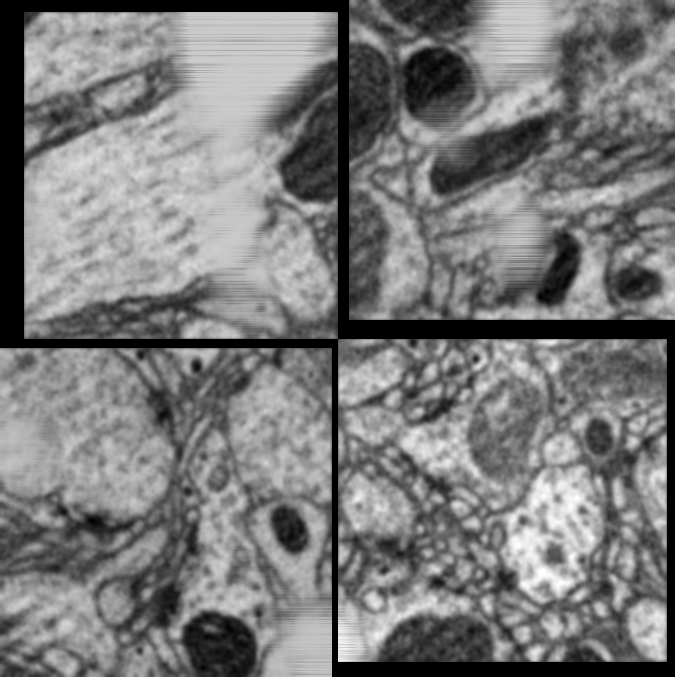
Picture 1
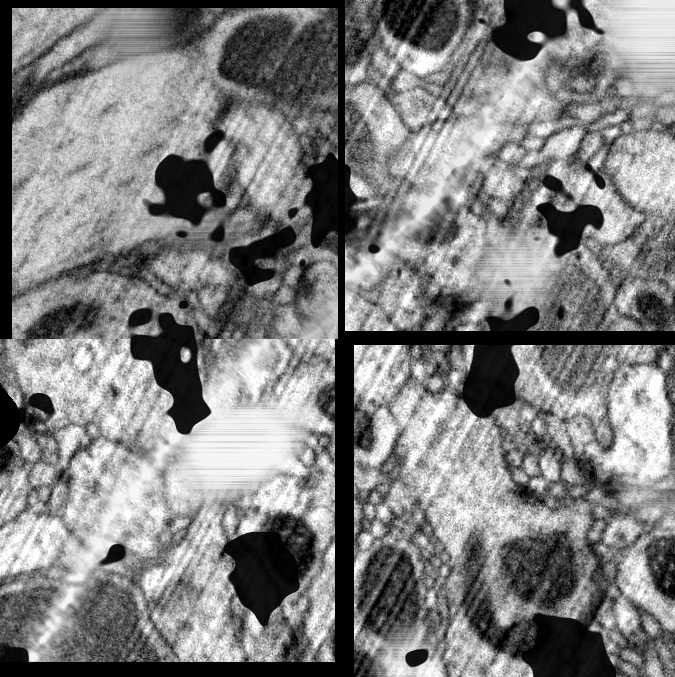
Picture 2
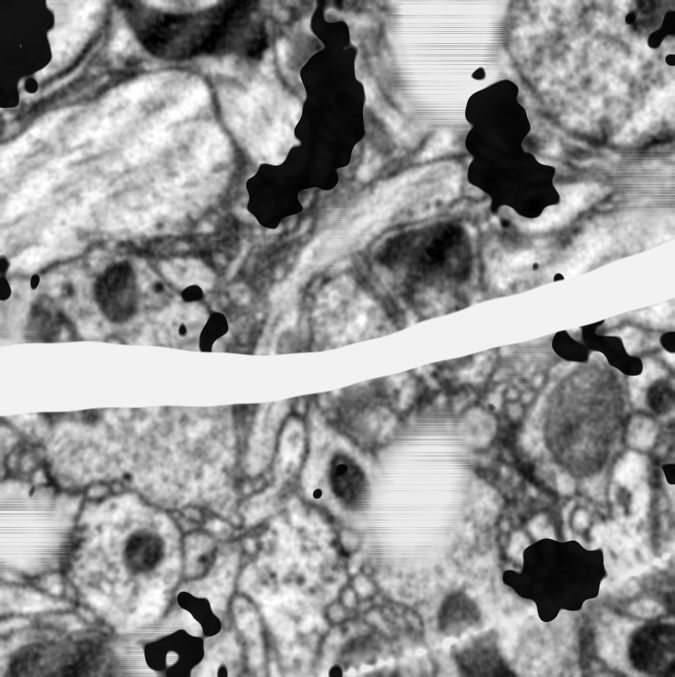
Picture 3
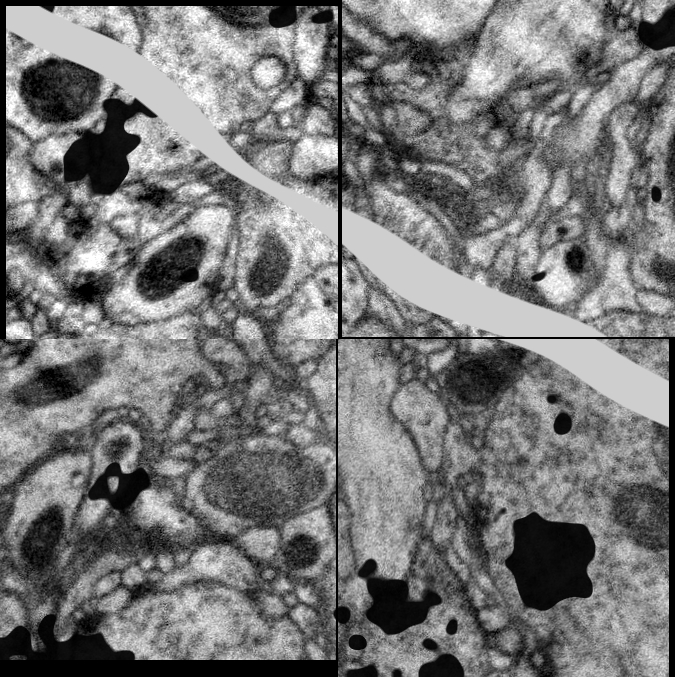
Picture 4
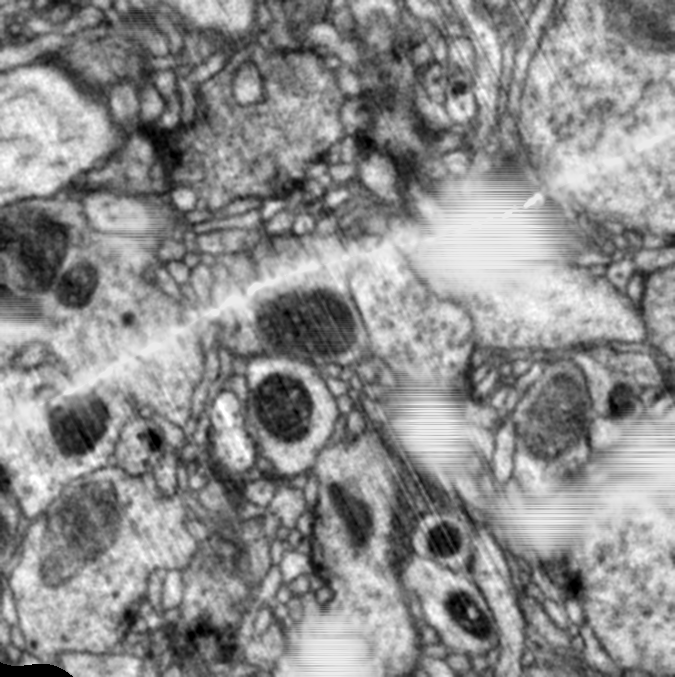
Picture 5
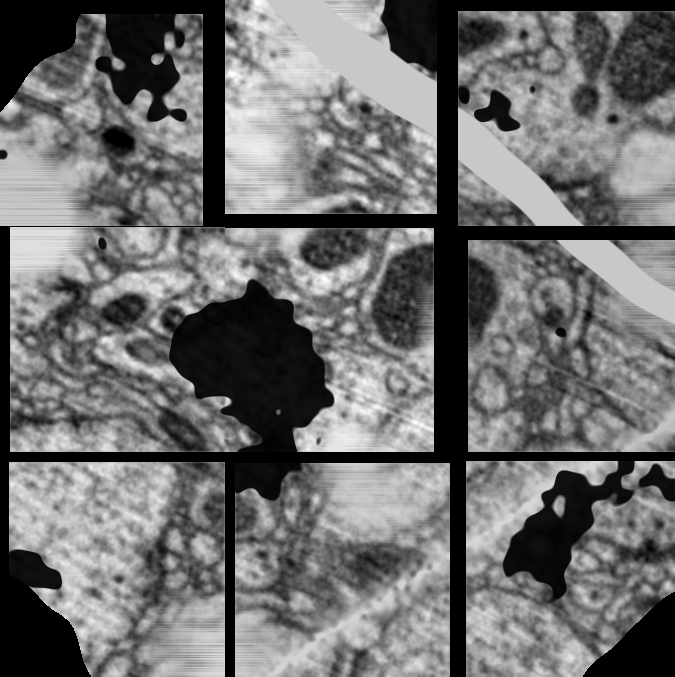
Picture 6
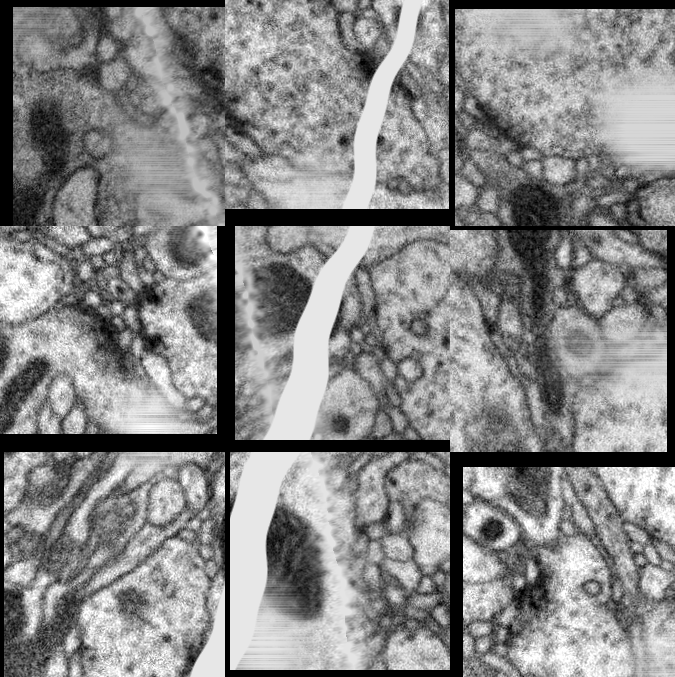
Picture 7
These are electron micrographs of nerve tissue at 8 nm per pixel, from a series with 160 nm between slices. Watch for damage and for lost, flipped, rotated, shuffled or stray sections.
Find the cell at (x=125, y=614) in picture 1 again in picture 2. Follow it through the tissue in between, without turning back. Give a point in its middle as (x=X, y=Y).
(x=185, y=496)

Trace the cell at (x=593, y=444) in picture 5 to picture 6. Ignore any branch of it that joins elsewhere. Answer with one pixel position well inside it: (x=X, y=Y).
(x=204, y=550)

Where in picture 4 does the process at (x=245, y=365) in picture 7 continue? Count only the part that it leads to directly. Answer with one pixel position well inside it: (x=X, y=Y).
(x=282, y=241)

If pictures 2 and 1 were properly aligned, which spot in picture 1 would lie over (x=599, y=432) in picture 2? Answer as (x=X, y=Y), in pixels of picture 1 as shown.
(x=526, y=523)

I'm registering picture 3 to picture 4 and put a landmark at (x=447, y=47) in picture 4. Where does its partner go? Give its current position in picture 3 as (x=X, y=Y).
(x=206, y=149)

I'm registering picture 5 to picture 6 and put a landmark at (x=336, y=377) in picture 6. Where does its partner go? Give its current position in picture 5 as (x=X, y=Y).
(x=399, y=349)

